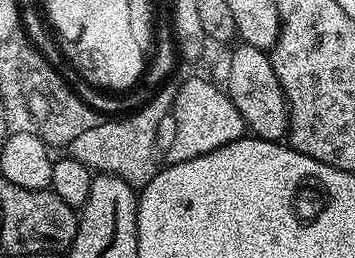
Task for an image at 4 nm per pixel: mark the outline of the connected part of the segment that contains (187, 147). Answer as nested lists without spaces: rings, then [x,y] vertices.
[[[186,79],[174,92],[174,109],[172,112],[172,123],[174,119],[174,152],[168,157],[170,163],[183,163],[194,159],[197,155],[212,153],[232,141],[243,138],[248,128],[244,117],[240,117],[240,109],[232,105],[232,101],[226,96],[225,90],[206,79]]]

